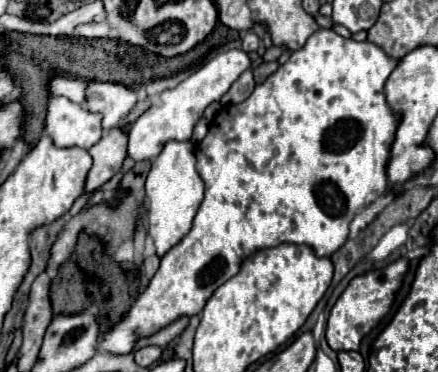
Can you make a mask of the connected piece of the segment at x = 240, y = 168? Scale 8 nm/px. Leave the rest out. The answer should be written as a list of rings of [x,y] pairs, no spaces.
[[[319,30],[315,34],[309,36],[307,44],[293,52],[289,56],[289,60],[285,64],[281,64],[277,68],[275,74],[271,74],[263,84],[255,86],[253,94],[241,102],[241,104],[233,104],[233,106],[225,106],[215,120],[211,122],[211,128],[207,132],[207,136],[203,138],[203,142],[199,142],[199,154],[203,158],[197,158],[197,172],[205,182],[205,198],[193,218],[193,226],[191,230],[183,236],[183,240],[173,246],[163,258],[161,258],[161,266],[155,272],[155,276],[151,278],[149,286],[145,288],[145,292],[135,300],[135,304],[131,306],[131,310],[125,314],[125,318],[101,338],[101,344],[107,352],[111,354],[129,354],[139,338],[147,338],[155,332],[159,332],[161,328],[169,326],[171,322],[175,322],[179,316],[193,316],[199,314],[203,310],[203,304],[211,298],[211,294],[223,284],[227,282],[231,276],[235,276],[243,264],[243,260],[251,258],[255,252],[271,248],[271,246],[279,246],[279,244],[307,244],[315,250],[317,256],[331,256],[335,250],[339,250],[347,238],[349,238],[349,224],[351,220],[359,214],[361,208],[369,206],[379,194],[385,194],[389,188],[389,180],[387,180],[387,164],[389,164],[389,156],[391,156],[391,144],[395,140],[395,132],[397,126],[401,122],[401,112],[395,112],[387,100],[385,100],[385,82],[391,76],[391,72],[397,68],[399,60],[387,56],[377,44],[371,42],[355,42],[355,40],[345,40],[341,38],[337,32],[333,30]]]

